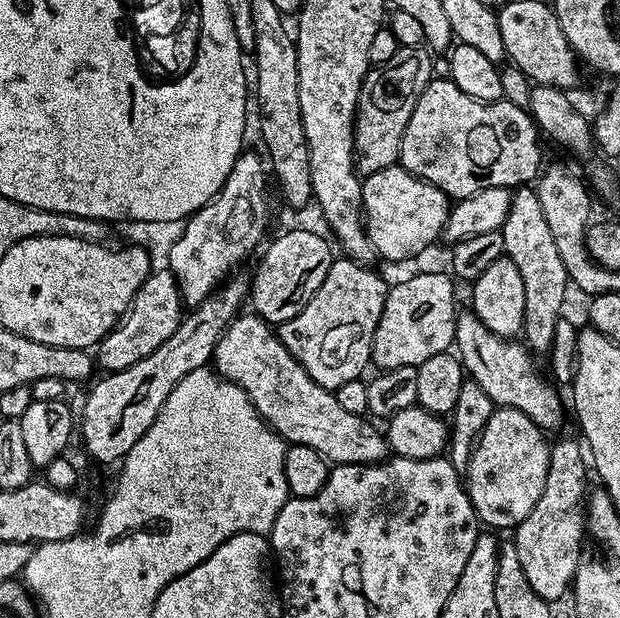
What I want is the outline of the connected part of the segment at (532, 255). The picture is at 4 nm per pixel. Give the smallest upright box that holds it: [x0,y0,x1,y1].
[500,187,571,354]

